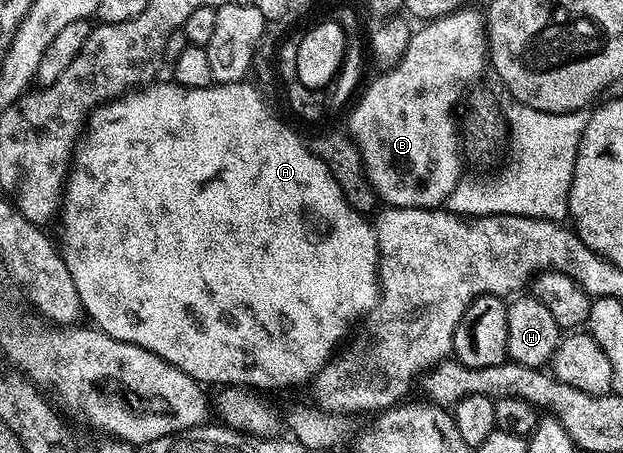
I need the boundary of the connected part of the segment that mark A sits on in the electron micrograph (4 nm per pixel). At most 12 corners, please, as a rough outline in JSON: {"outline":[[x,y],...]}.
{"outline":[[251,82],[92,111],[57,244],[204,386],[315,379],[372,221]]}

